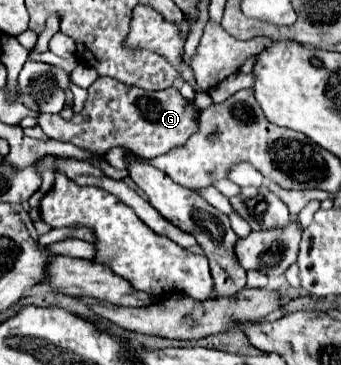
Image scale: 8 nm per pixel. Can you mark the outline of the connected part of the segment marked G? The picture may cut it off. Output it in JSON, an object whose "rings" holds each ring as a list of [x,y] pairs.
{"rings":[[[99,78],[89,86],[89,96],[83,112],[69,122],[59,114],[39,114],[37,122],[47,138],[69,142],[81,150],[103,156],[109,148],[121,146],[141,158],[153,160],[179,146],[185,146],[191,134],[199,130],[199,110],[193,100],[181,96],[177,88],[149,92],[137,86],[127,86],[115,78]]]}

